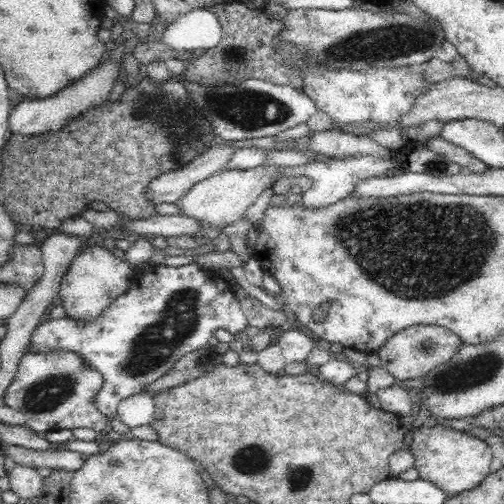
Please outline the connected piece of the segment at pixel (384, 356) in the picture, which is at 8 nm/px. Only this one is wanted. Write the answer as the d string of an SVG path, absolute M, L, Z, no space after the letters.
M416 324L393 334L374 352L380 358L379 370L387 370L396 380L410 380L426 376L432 368L446 364L462 344L458 335L442 326Z

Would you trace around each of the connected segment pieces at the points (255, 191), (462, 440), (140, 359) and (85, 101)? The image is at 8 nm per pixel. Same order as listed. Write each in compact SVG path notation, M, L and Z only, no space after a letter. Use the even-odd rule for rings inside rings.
M260 165L250 170L224 169L196 184L184 196L174 202L178 205L182 215L188 215L202 225L202 227L222 229L234 221L243 218L245 210L256 202L258 196L279 180L281 166Z
M443 424L434 427L419 427L412 432L409 451L413 454L413 467L421 479L433 482L447 496L476 488L488 474L492 464L492 447L484 440L463 431L448 428Z
M196 263L179 267L149 265L142 274L134 276L126 294L118 296L94 321L82 323L68 318L45 318L32 331L29 352L54 352L55 349L77 352L86 364L104 376L101 390L96 396L96 405L112 421L118 416L117 408L122 400L142 393L146 386L168 374L185 354L208 346L208 339L219 329L226 330L233 336L249 330L241 304L235 297L234 287L225 279L223 272L203 269Z
M113 55L110 60L100 64L98 68L90 70L80 80L70 84L52 98L14 104L9 113L8 133L34 136L34 134L39 135L48 131L51 133L62 129L72 118L78 118L82 112L88 112L90 108L96 108L96 104L102 104L108 98L112 86L118 83L122 72L124 72L122 62L119 62L118 57Z

